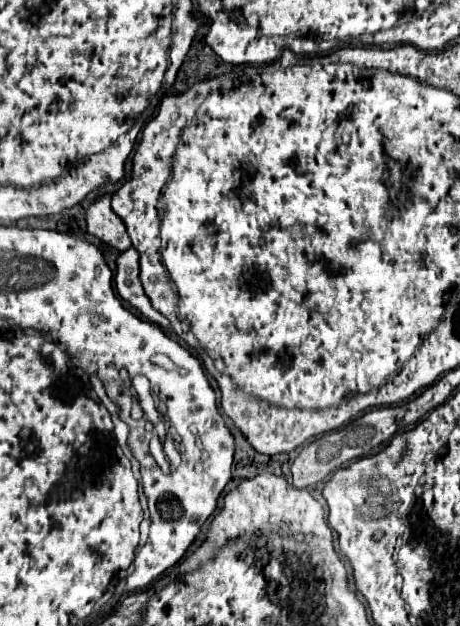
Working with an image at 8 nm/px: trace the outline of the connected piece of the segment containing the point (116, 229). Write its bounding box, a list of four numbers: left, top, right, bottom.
[97,195,131,251]

